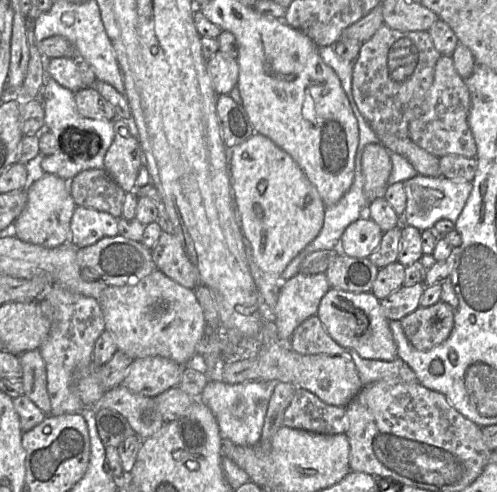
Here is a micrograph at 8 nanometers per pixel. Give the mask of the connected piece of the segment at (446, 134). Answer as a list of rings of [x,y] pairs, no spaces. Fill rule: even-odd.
[[[441,55],[434,70],[434,79],[427,94],[426,111],[409,124],[408,137],[420,148],[437,157],[461,155],[476,157],[477,147],[468,125],[470,93],[457,73],[451,55]]]

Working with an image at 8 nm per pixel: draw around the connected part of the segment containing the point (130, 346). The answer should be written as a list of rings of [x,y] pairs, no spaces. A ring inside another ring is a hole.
[[[155,269],[134,283],[107,286],[97,301],[104,316],[105,330],[113,337],[117,350],[133,359],[163,356],[183,366],[196,361],[206,320],[194,289],[180,285]]]

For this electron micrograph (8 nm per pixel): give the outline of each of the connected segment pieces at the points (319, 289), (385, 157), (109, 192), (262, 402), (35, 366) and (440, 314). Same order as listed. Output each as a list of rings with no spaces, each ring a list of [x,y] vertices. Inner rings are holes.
[[[298,272],[290,279],[280,282],[275,324],[281,341],[288,343],[293,331],[304,320],[317,315],[320,301],[329,289],[325,273]]]
[[[369,143],[364,147],[361,158],[364,176],[364,193],[368,204],[377,197],[384,197],[392,163],[388,150],[381,144]]]
[[[88,169],[69,181],[69,190],[76,206],[104,211],[116,218],[122,217],[126,192],[104,169]]]
[[[211,379],[198,400],[209,407],[216,417],[222,441],[231,441],[243,446],[254,446],[258,444],[262,435],[265,416],[276,382],[279,381],[252,380],[229,384],[221,379]]]
[[[40,350],[26,351],[18,356],[22,367],[21,381],[24,395],[27,396],[46,415],[51,412],[47,391],[47,374]]]
[[[439,300],[403,317],[400,322],[410,344],[419,351],[427,351],[442,343],[450,335],[454,325],[455,309]]]

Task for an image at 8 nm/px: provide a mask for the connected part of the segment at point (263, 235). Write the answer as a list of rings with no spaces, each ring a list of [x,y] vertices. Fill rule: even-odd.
[[[254,132],[246,141],[228,149],[231,205],[234,214],[240,214],[241,230],[251,244],[251,261],[263,273],[281,278],[289,262],[319,234],[326,206],[295,160],[268,137]]]

